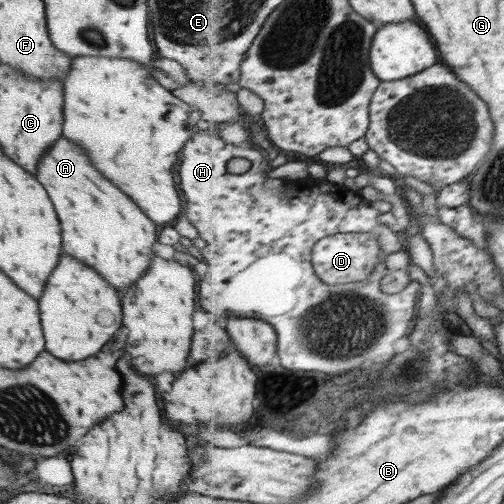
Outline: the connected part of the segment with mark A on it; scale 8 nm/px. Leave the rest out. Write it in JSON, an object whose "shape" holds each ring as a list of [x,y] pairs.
{"shape":[[[63,138],[43,156],[35,178],[47,190],[59,218],[63,254],[93,268],[117,292],[125,292],[149,268],[159,228],[121,190],[93,172],[81,148]]]}

